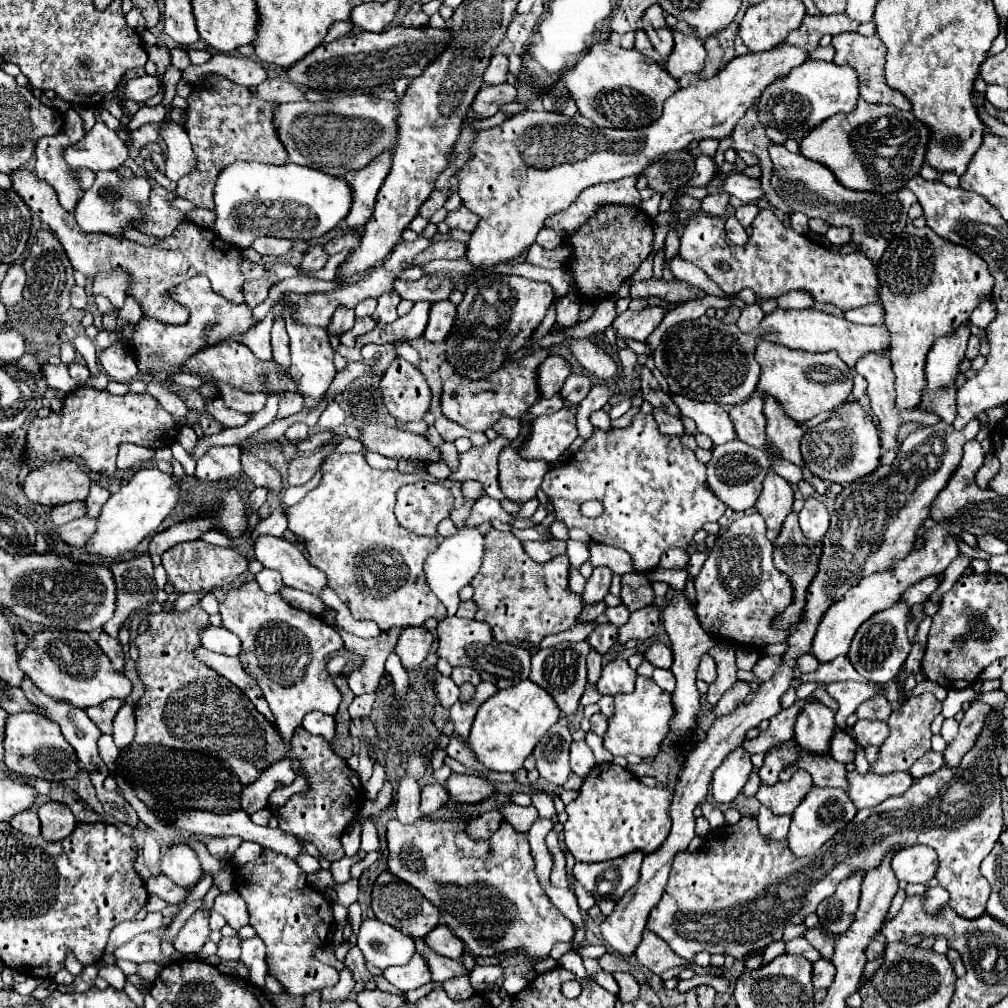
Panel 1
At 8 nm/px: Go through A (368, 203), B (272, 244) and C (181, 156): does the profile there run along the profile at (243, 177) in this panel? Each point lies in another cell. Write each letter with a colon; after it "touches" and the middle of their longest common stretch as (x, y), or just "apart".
A: touches (351, 199)
B: touches (271, 236)
C: apart

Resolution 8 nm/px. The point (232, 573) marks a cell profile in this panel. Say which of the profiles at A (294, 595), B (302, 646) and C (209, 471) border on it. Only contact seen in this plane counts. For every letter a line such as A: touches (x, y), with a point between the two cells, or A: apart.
A: apart
B: touches (231, 584)
C: apart

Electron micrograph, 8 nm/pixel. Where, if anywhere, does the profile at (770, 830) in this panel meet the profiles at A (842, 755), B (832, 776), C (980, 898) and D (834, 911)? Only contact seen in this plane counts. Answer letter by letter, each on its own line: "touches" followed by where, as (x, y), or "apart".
A: apart
B: apart
C: touches (764, 836)
D: apart

